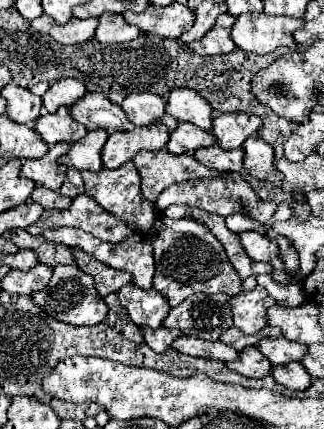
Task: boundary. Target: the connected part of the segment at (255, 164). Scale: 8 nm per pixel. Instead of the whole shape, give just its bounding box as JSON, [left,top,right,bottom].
[242,135,282,187]

